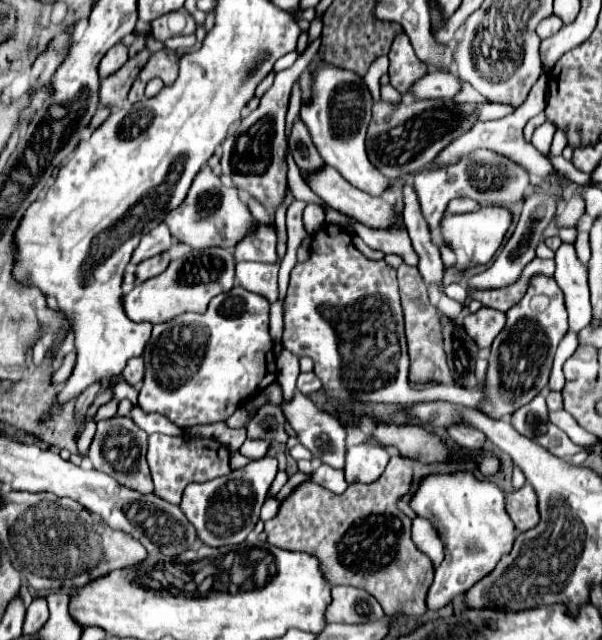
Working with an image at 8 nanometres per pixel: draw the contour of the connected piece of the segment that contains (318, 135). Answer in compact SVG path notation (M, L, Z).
M317 57L311 103L301 109L301 119L305 121L319 155L329 167L337 169L353 187L369 193L371 197L381 197L391 187L391 181L383 177L367 159L365 131L371 121L371 105L371 93L365 87L363 77L333 69Z

